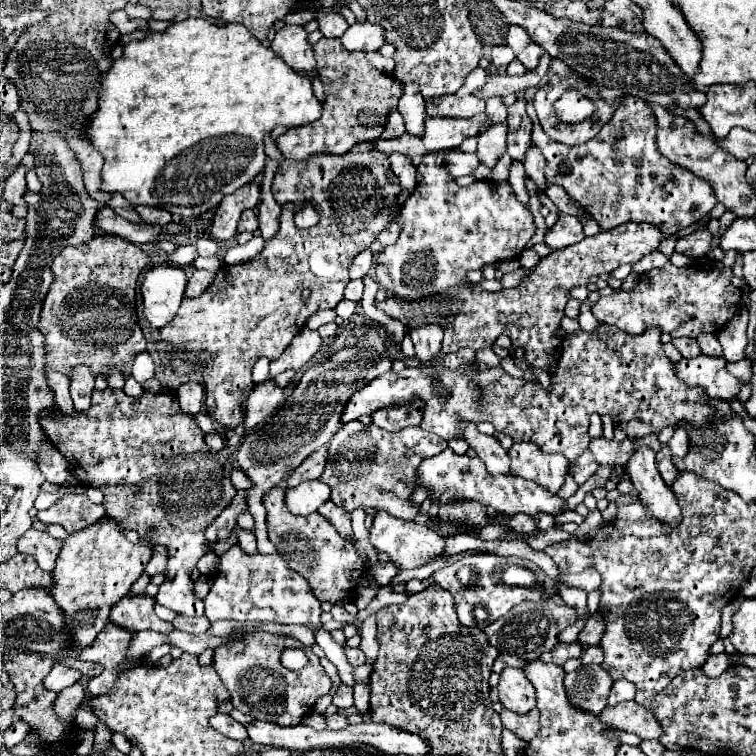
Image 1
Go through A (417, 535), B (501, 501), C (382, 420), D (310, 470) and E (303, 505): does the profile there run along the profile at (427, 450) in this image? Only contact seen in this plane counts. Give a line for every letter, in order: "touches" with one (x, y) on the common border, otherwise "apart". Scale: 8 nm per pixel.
A: touches (404, 518)
B: touches (422, 460)
C: touches (393, 432)
D: touches (327, 463)
E: touches (325, 483)

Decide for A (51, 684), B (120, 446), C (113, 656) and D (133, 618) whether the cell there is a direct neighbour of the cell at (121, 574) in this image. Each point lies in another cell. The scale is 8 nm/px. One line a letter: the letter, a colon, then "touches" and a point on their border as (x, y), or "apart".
A: touches (70, 667)
B: touches (116, 522)
C: touches (92, 660)
D: touches (115, 604)

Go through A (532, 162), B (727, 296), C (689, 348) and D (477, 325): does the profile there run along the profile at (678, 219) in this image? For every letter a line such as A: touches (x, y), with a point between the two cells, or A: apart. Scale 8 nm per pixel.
A: touches (544, 162)
B: apart
C: apart
D: touches (637, 222)

